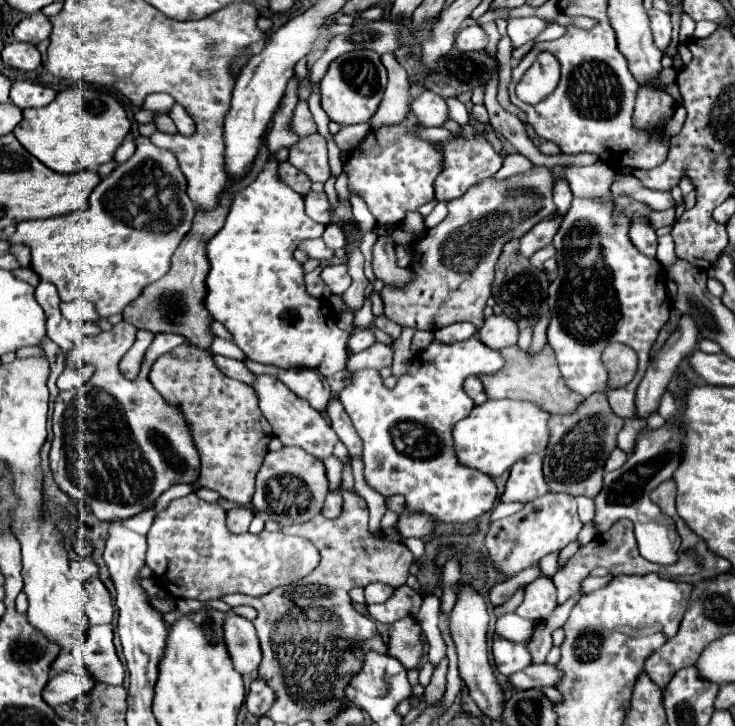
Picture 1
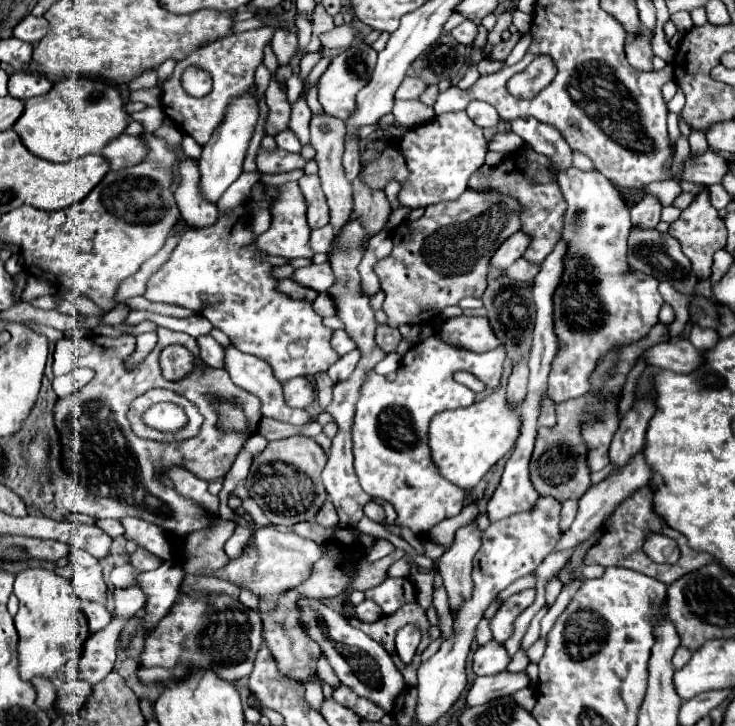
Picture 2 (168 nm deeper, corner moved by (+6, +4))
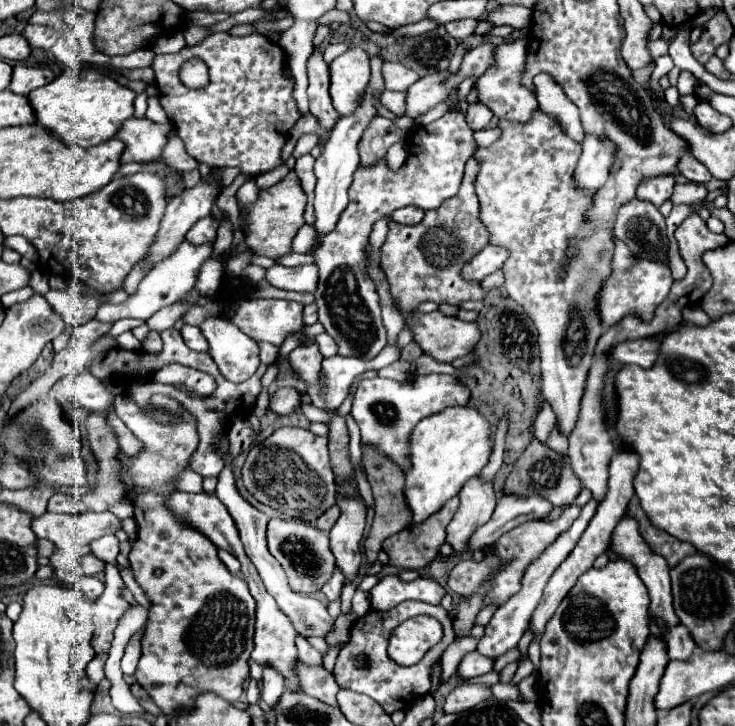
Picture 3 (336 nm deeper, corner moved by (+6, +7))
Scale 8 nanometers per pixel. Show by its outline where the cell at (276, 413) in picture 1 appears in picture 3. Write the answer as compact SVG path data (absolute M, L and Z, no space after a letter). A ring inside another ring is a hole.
M208 316L202 320L200 324L202 334L206 336L208 344L210 344L210 354L214 358L214 362L218 364L220 372L226 376L226 380L248 380L248 376L252 376L260 364L258 358L258 344L248 338L238 326L234 326L230 320L224 320L222 316Z

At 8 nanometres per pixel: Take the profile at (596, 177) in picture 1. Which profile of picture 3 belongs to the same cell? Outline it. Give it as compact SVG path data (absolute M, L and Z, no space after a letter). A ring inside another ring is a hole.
M518 38L494 46L494 64L474 82L478 90L478 102L488 106L494 112L494 116L500 120L528 120L530 112L538 108L534 92L520 84L520 78L524 74L526 54L528 54L528 38Z

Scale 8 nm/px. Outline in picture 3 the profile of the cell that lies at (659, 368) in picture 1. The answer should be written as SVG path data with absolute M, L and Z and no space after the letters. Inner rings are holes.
M618 448L616 450L616 456L612 458L610 462L610 480L608 480L608 494L606 498L602 500L602 504L598 504L598 510L596 510L596 516L590 520L588 528L584 530L582 538L578 540L576 548L570 552L570 556L556 568L556 572L550 576L546 588L544 588L544 594L542 594L542 600L538 604L538 608L534 610L532 614L532 620L530 620L530 630L532 630L532 636L538 638L544 634L544 628L546 628L546 622L552 618L552 614L556 612L558 604L562 602L562 598L566 596L566 592L570 592L570 588L576 584L578 576L582 572L586 572L588 568L592 568L592 562L596 560L596 556L600 556L602 552L606 552L606 544L610 542L610 532L614 530L614 524L618 524L618 520L626 514L626 508L628 508L628 502L630 498L634 496L634 486L632 486L632 480L634 480L634 472L638 470L638 456L634 456L634 452L626 452L624 448Z

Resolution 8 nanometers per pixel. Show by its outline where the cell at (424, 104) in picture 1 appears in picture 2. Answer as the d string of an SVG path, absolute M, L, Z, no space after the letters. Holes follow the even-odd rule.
M406 77L402 81L402 85L398 87L398 93L396 93L396 99L404 99L404 101L410 101L410 99L420 99L422 91L426 91L426 83L422 83L420 77Z

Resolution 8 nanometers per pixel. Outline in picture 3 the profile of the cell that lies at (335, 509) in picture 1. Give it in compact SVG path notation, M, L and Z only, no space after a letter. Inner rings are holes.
M332 506L330 510L326 510L326 512L316 520L316 526L318 526L320 530L324 530L324 532L330 532L330 528L336 524L338 516L340 516L340 508L338 508L338 506Z

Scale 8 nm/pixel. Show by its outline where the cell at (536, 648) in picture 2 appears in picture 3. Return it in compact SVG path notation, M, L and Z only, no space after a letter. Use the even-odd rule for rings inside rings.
M526 658L526 660L520 660L518 664L520 664L520 666L518 666L516 674L514 674L514 684L520 684L520 680L528 678L528 676L534 672L534 666L532 666L530 658Z

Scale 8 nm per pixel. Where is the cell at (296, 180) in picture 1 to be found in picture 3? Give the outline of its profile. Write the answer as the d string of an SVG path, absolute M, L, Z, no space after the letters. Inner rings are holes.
M278 166L278 168L270 170L270 172L264 172L262 176L256 176L254 180L256 180L256 186L258 186L260 190L266 190L266 188L270 188L272 184L278 184L286 174L288 174L288 168L286 168L286 166Z

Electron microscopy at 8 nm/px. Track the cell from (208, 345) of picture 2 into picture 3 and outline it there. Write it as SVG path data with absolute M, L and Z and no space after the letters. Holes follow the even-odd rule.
M184 326L182 328L182 338L184 338L186 346L196 350L196 352L208 352L210 350L210 346L206 344L206 338L202 336L198 326Z

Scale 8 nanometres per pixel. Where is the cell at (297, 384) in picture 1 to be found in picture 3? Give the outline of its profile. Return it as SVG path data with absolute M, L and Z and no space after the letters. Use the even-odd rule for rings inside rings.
M280 388L270 396L268 402L268 410L272 410L274 414L292 414L296 408L300 406L300 394L294 388Z

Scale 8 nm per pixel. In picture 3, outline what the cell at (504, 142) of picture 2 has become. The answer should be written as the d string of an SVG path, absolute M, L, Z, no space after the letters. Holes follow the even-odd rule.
M484 128L474 132L474 140L478 146L490 146L494 140L498 140L498 128Z

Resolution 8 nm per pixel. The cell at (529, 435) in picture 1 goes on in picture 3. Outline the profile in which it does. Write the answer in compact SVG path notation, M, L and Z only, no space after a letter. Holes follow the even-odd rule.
M468 406L446 408L424 418L410 434L410 468L404 470L404 498L412 512L412 524L420 524L456 496L470 476L480 474L492 454L490 422Z

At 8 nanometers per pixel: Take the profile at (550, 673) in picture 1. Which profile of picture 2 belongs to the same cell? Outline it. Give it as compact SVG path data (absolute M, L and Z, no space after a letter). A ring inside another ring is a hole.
M502 671L498 675L490 675L490 677L476 677L472 689L466 695L466 705L474 707L474 705L488 703L490 699L512 695L512 693L528 687L528 681L530 679L524 671L520 671L520 673Z

